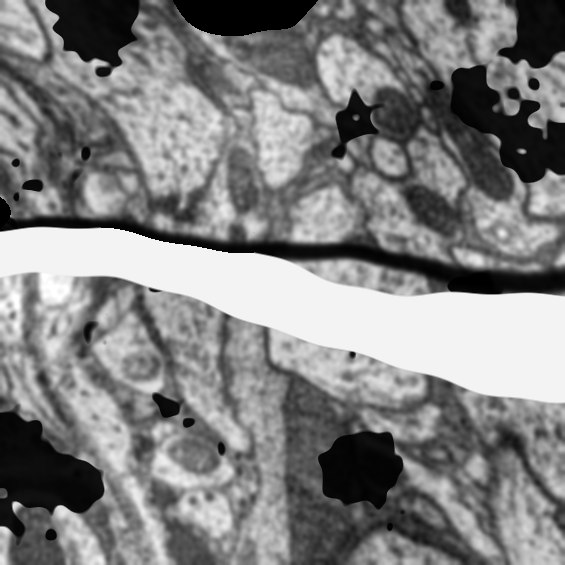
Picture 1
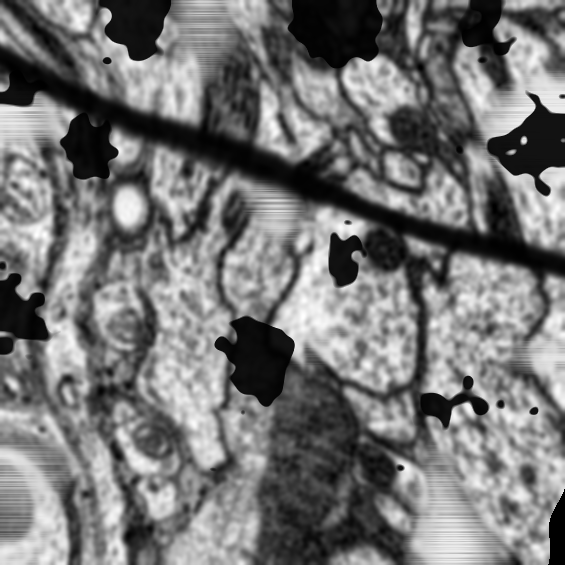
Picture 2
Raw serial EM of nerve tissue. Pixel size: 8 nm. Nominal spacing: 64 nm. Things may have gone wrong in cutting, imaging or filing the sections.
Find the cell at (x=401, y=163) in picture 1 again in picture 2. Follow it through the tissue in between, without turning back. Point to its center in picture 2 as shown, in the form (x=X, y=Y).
(x=402, y=170)

